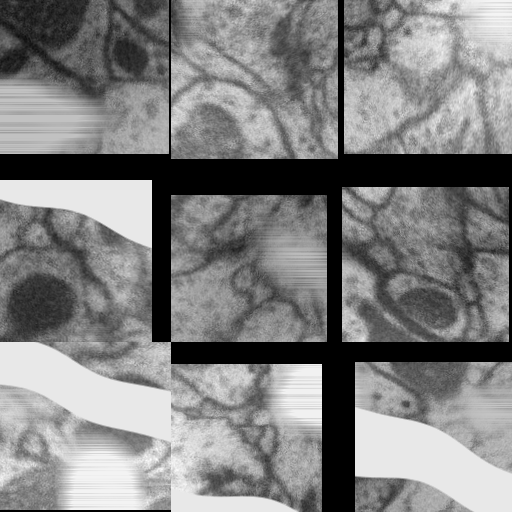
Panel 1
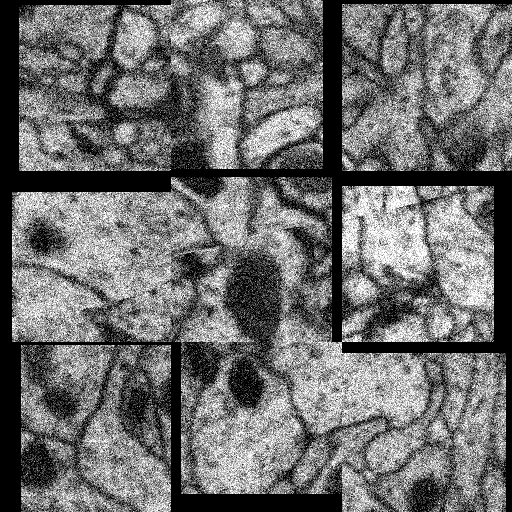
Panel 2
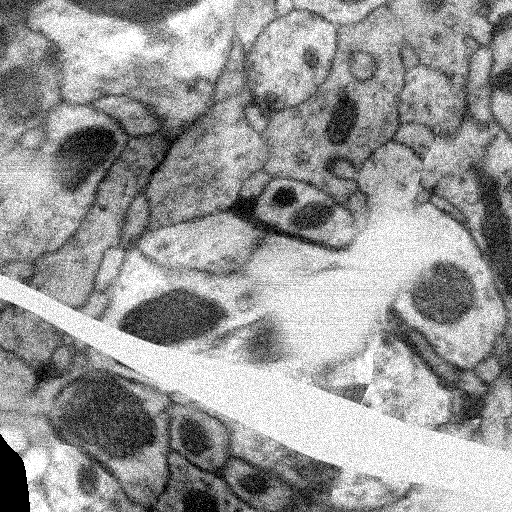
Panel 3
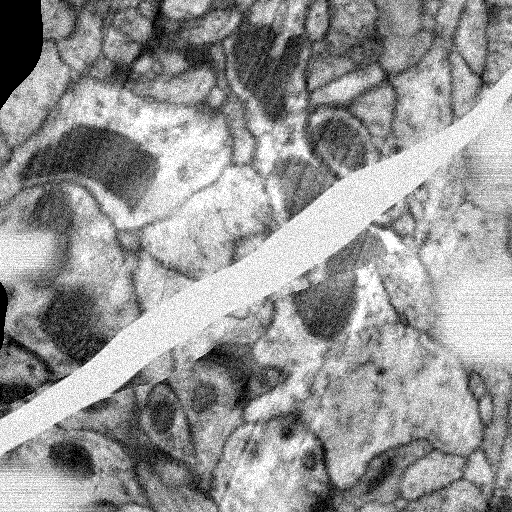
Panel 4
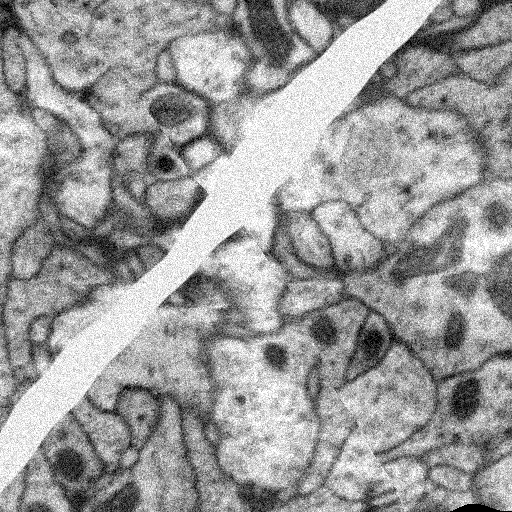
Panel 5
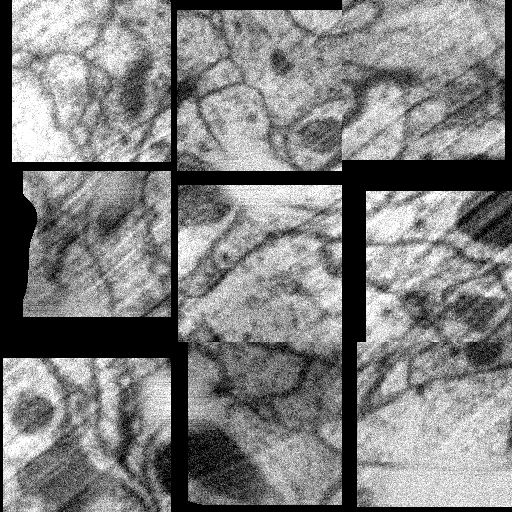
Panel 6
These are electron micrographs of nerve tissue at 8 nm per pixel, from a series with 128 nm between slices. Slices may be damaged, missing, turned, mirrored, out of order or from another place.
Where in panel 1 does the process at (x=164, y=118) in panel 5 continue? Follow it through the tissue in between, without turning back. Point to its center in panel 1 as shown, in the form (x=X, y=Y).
(x=437, y=311)

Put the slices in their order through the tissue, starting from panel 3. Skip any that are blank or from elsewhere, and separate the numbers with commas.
3, 6, 1, 4, 2, 5

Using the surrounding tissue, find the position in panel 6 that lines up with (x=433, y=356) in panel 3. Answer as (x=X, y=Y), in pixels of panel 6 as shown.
(x=223, y=259)

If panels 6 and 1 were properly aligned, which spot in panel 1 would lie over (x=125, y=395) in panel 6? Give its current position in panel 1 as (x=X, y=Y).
(x=86, y=223)

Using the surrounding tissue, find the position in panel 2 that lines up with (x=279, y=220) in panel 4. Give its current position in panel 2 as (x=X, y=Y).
(x=201, y=276)

